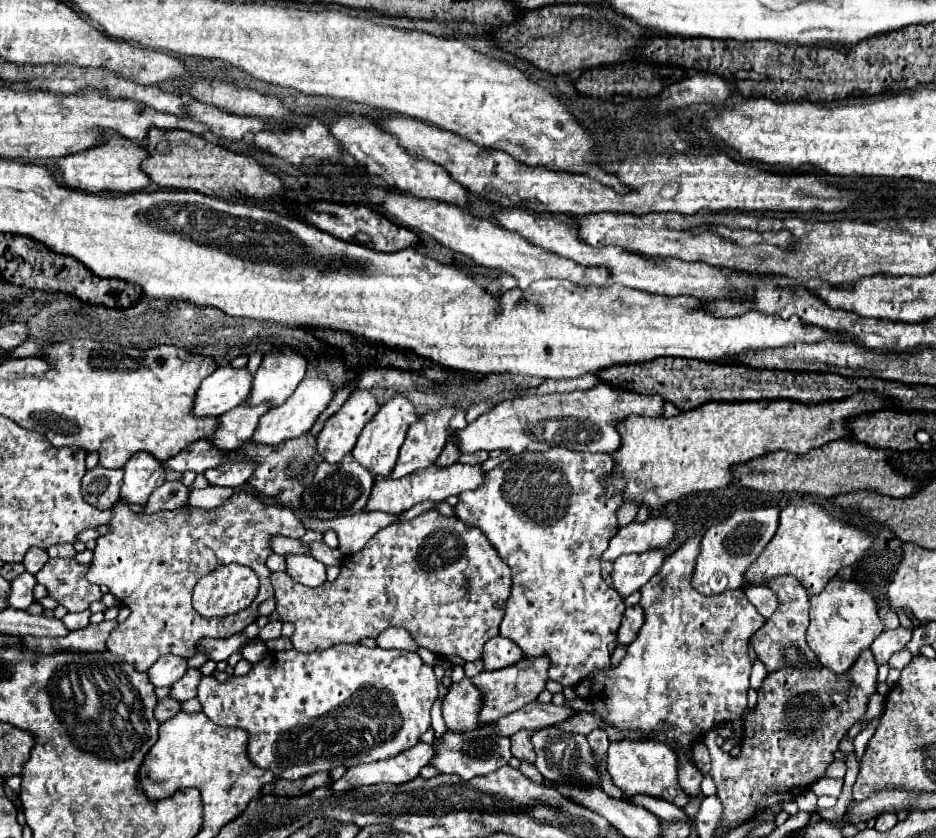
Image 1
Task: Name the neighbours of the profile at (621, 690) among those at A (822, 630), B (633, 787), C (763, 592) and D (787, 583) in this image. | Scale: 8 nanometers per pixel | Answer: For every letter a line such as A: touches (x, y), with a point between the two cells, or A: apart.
A: apart
B: touches (678, 765)
C: touches (753, 604)
D: touches (756, 630)

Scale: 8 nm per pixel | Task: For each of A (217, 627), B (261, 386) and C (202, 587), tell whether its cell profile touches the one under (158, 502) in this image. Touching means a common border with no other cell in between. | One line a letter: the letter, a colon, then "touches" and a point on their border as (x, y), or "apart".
A: touches (164, 510)
B: apart
C: apart

